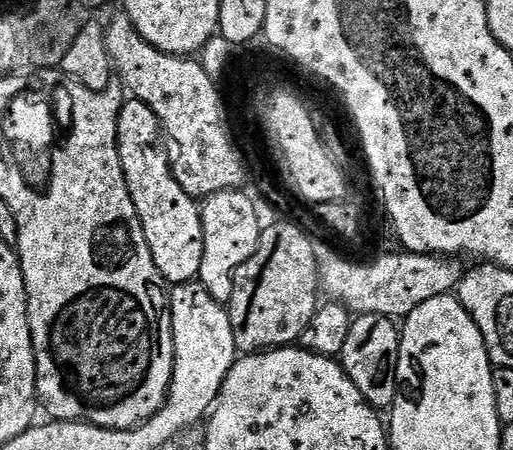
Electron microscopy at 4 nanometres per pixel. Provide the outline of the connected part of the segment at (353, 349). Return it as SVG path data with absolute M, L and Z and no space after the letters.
M359 315L351 322L348 341L344 344L340 362L356 385L356 389L364 393L370 406L375 409L393 407L394 398L398 396L398 358L401 340L399 324L391 316Z

